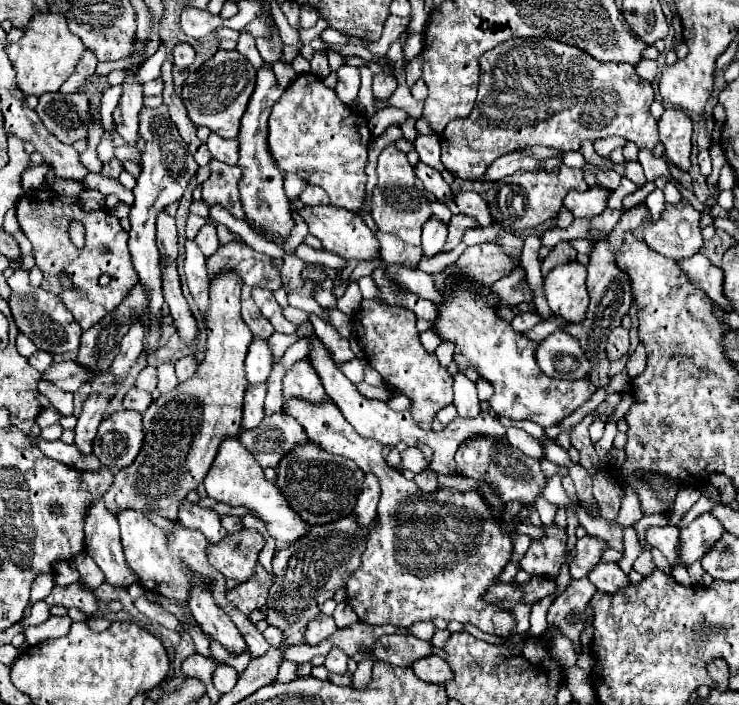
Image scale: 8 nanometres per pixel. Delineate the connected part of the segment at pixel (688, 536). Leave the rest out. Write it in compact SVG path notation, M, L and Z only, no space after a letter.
M711 513L699 515L689 527L681 529L681 563L691 565L699 561L723 531L723 525Z

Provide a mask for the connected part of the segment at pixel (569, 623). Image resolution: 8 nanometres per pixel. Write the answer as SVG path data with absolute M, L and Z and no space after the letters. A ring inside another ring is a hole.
M583 577L567 585L567 589L551 603L547 613L549 629L557 627L561 635L569 637L571 641L579 641L579 635L587 627L587 607L597 589L593 583Z

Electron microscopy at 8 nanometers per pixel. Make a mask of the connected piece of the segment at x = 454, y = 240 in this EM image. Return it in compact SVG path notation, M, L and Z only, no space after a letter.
M453 215L451 221L449 221L449 237L447 237L447 243L443 247L443 251L451 251L455 249L459 243L461 243L461 235L465 229L471 229L471 227L477 227L475 219L467 217L467 215Z

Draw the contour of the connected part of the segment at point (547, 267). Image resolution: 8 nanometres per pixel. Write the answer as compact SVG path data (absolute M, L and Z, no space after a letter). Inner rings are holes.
M567 241L557 243L557 245L551 249L551 253L547 255L547 259L541 263L541 273L543 273L543 277L547 277L547 273L549 273L553 267L563 265L563 263L569 263L569 261L575 261L575 257L577 257L577 251L575 251L575 247L573 247L571 243L567 243Z

